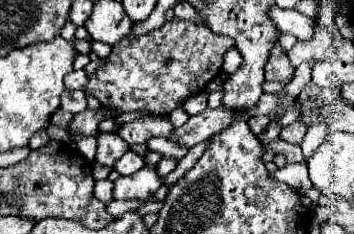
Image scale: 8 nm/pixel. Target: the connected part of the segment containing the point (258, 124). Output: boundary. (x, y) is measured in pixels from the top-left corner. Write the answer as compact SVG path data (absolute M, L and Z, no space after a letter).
M267 115L251 117L251 119L249 119L249 129L251 129L255 135L261 135L261 133L267 129L269 121L271 121L271 117L267 117Z

